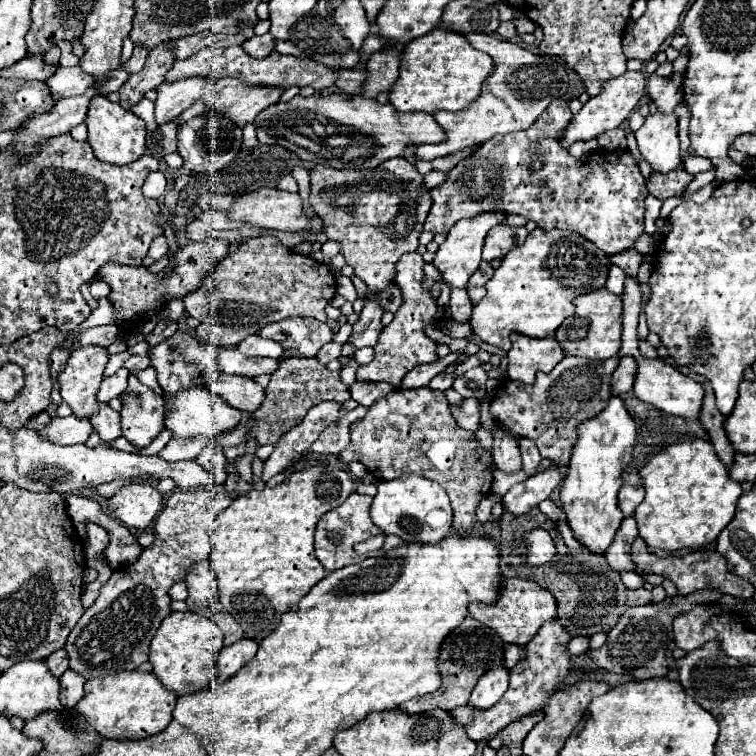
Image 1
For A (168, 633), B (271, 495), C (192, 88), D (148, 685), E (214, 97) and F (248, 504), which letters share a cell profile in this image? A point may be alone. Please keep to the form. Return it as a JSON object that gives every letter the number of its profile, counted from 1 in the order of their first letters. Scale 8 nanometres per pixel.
{"A":1,"B":2,"C":3,"D":4,"E":5,"F":2}

